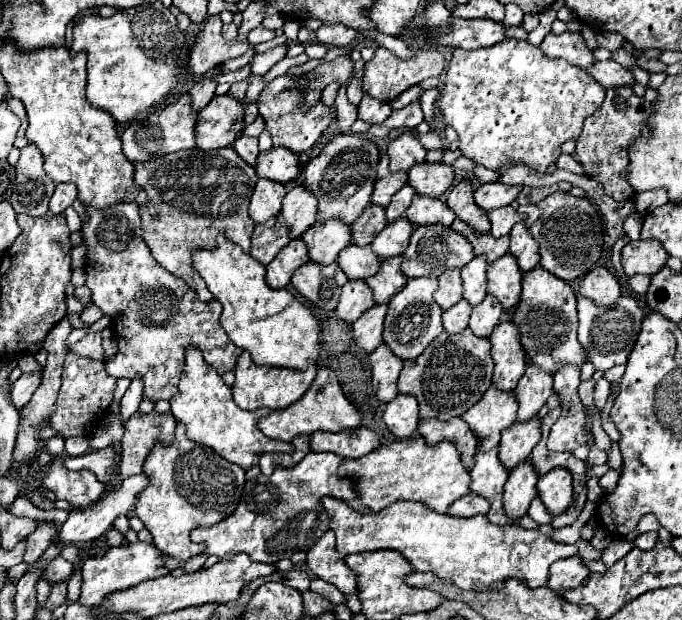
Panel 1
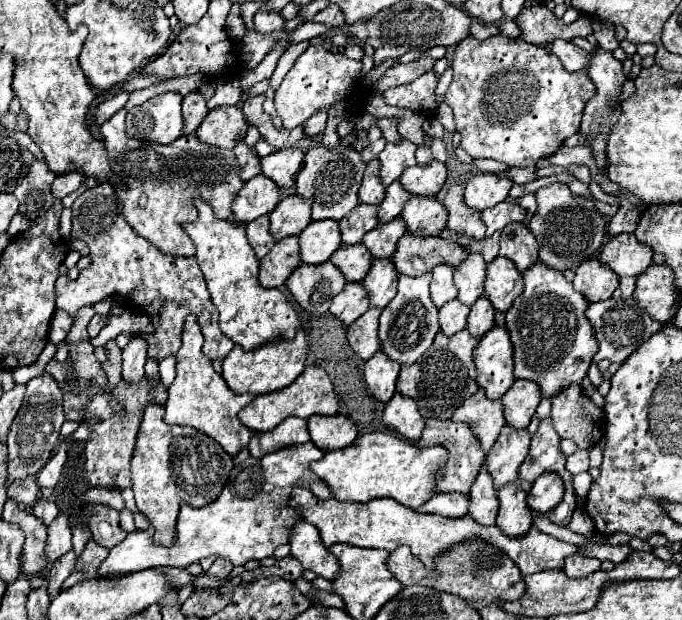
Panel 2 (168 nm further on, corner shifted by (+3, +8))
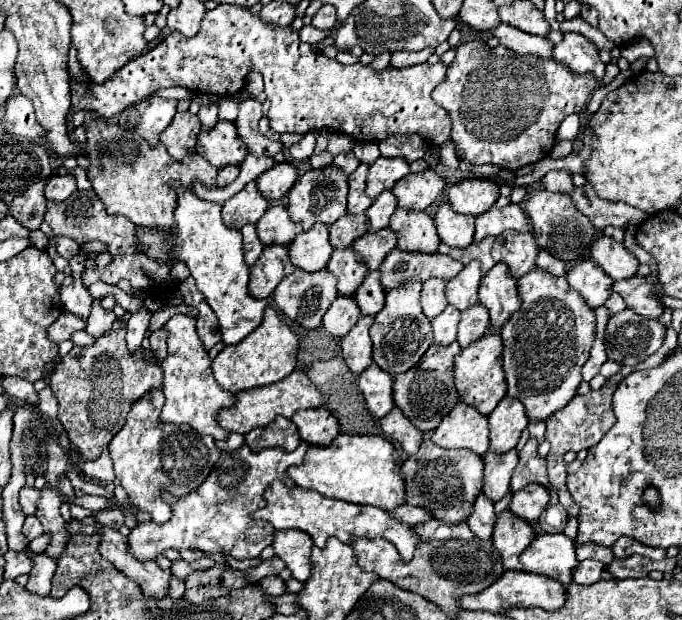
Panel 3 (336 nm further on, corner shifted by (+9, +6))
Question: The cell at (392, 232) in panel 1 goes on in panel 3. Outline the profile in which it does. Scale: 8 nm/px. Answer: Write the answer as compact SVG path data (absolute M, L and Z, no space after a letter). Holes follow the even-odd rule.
M384 228L378 232L366 232L358 240L354 240L352 248L364 258L364 262L370 270L378 270L382 260L386 258L386 254L392 248L396 248L396 240L398 240L398 236L394 236L394 232L390 232L390 228Z

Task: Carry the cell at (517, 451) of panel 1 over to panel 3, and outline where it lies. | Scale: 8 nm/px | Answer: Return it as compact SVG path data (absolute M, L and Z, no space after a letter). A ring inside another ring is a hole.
M512 448L510 452L504 452L504 454L486 452L482 460L484 460L484 490L482 492L492 502L498 502L510 488L510 476L518 464L518 450Z

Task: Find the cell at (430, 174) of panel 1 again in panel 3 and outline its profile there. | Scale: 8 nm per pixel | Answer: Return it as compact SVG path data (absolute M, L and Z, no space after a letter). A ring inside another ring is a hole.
M428 168L418 174L406 174L402 180L398 180L392 192L398 198L398 206L426 210L442 194L444 186L444 178Z

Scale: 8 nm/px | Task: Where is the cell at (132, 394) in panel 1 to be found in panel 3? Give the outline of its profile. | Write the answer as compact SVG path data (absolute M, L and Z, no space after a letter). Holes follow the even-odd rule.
M146 308L132 314L132 318L126 326L126 344L128 344L130 352L136 352L142 348L142 340L148 330L148 320L150 320L150 312Z

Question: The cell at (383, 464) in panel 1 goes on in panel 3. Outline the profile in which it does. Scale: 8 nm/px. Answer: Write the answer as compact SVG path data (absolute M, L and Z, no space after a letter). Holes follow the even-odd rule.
M340 434L328 448L310 446L306 452L306 460L300 466L290 466L288 476L300 488L316 490L326 498L370 504L392 512L394 508L406 504L406 486L400 474L400 462L394 454L398 454L396 446L382 436Z

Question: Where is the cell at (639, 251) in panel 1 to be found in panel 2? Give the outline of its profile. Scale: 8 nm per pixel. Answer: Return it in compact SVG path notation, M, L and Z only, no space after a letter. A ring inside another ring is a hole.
M618 234L608 238L598 260L618 276L638 276L652 264L652 254L634 234Z

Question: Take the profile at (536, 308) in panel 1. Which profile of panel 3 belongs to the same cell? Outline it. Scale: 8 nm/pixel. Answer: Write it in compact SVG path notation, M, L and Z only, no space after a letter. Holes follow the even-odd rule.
M540 268L518 280L518 296L522 300L520 310L500 330L508 396L518 398L526 406L528 418L546 420L578 392L580 370L596 340L596 316L564 276L556 278Z

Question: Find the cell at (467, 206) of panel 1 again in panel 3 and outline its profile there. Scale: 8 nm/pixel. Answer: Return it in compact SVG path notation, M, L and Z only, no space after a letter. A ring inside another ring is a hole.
M450 202L440 204L434 218L440 240L456 248L466 248L474 240L474 220L474 216L454 212Z

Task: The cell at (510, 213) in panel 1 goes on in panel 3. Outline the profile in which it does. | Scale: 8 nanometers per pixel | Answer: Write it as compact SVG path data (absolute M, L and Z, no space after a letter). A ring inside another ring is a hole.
M508 204L504 208L492 206L488 212L476 216L474 242L480 242L486 236L498 236L504 230L516 230L516 232L530 230L526 214L518 204Z

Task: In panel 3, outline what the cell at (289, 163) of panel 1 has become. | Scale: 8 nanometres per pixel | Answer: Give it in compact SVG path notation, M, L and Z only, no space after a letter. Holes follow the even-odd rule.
M278 162L272 168L268 168L266 172L262 172L256 180L258 190L262 192L264 198L268 200L278 200L284 194L290 192L290 188L294 186L298 178L298 172L294 168L294 164L290 162Z

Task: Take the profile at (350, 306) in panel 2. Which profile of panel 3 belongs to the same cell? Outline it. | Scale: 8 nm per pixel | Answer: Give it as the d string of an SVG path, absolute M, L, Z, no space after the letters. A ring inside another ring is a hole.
M338 296L334 304L328 308L322 324L332 336L346 336L350 328L356 324L360 316L360 308L352 296Z

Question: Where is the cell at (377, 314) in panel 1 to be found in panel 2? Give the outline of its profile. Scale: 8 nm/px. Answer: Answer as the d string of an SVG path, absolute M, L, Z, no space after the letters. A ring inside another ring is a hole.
M368 308L356 322L352 322L348 326L348 342L350 348L362 358L362 360L370 360L378 350L380 350L380 342L378 342L378 316L380 316L380 308Z

